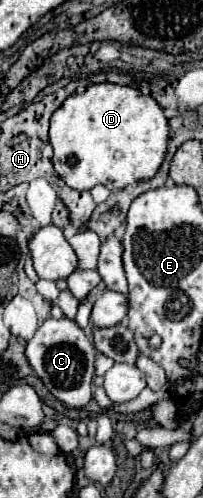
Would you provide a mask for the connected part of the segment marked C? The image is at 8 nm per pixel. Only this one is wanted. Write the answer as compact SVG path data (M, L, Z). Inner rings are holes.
M47 317L43 325L37 329L35 337L27 343L25 355L29 359L29 365L37 373L37 377L43 381L43 385L51 391L55 399L61 403L83 409L93 393L91 393L91 381L93 379L81 379L79 377L93 377L95 375L95 347L93 341L83 333L83 329L71 321L71 319L53 319Z

